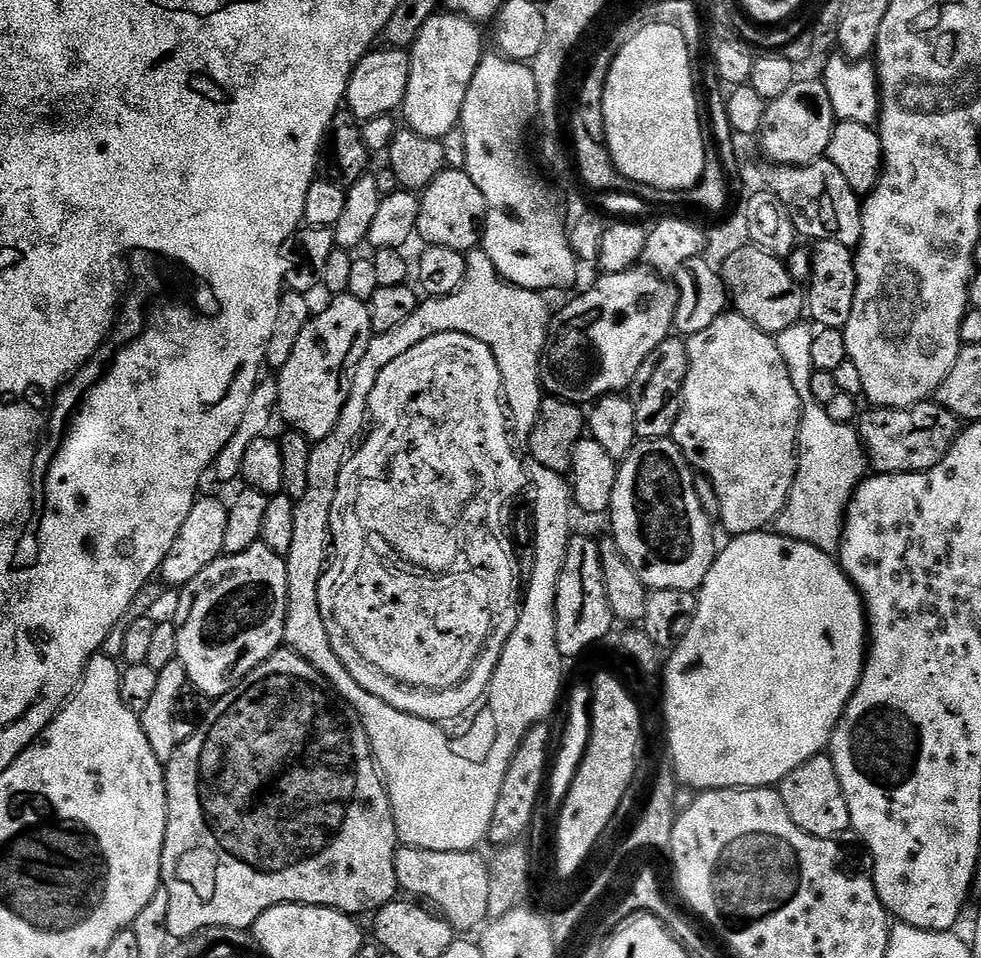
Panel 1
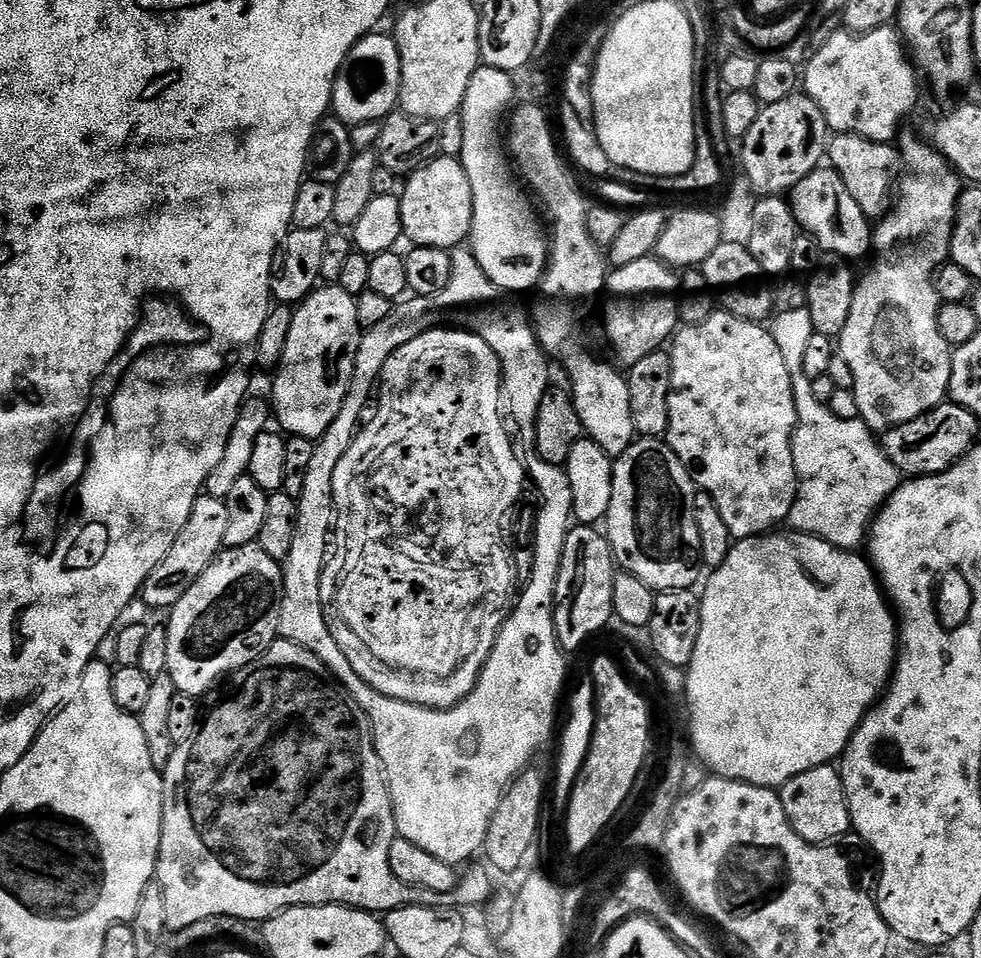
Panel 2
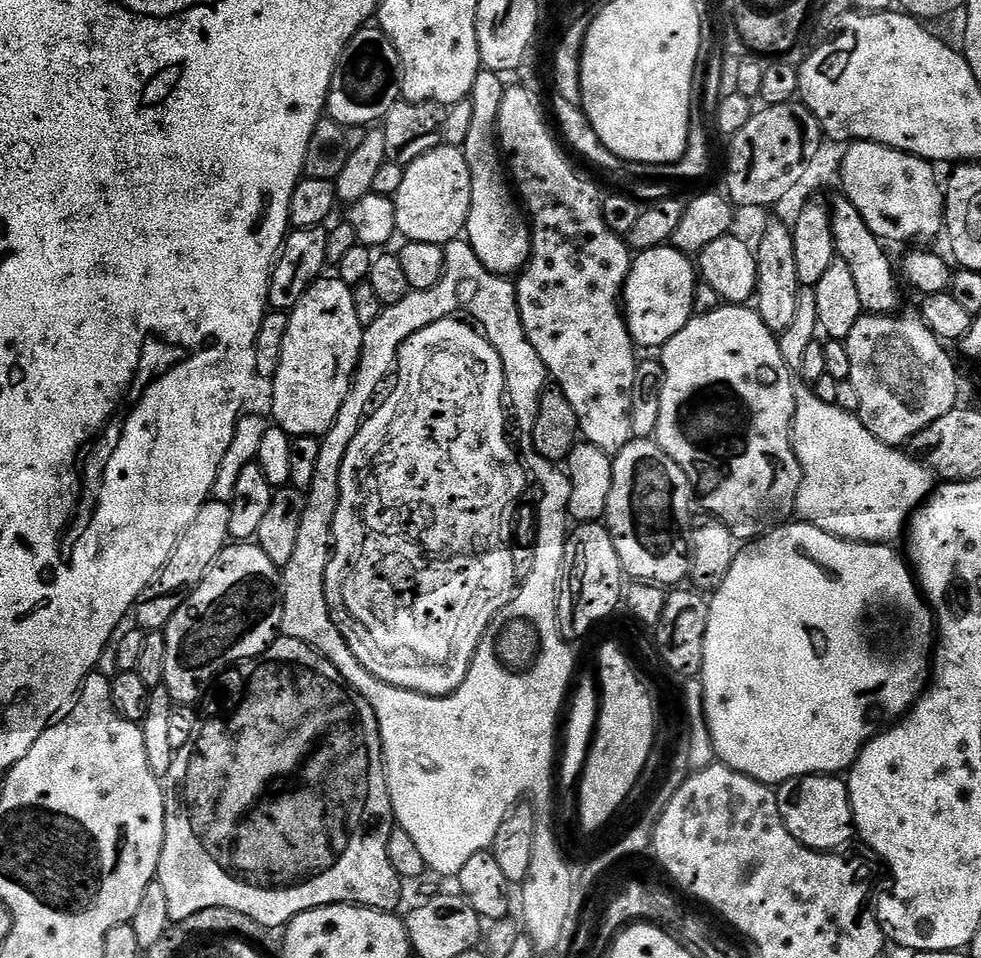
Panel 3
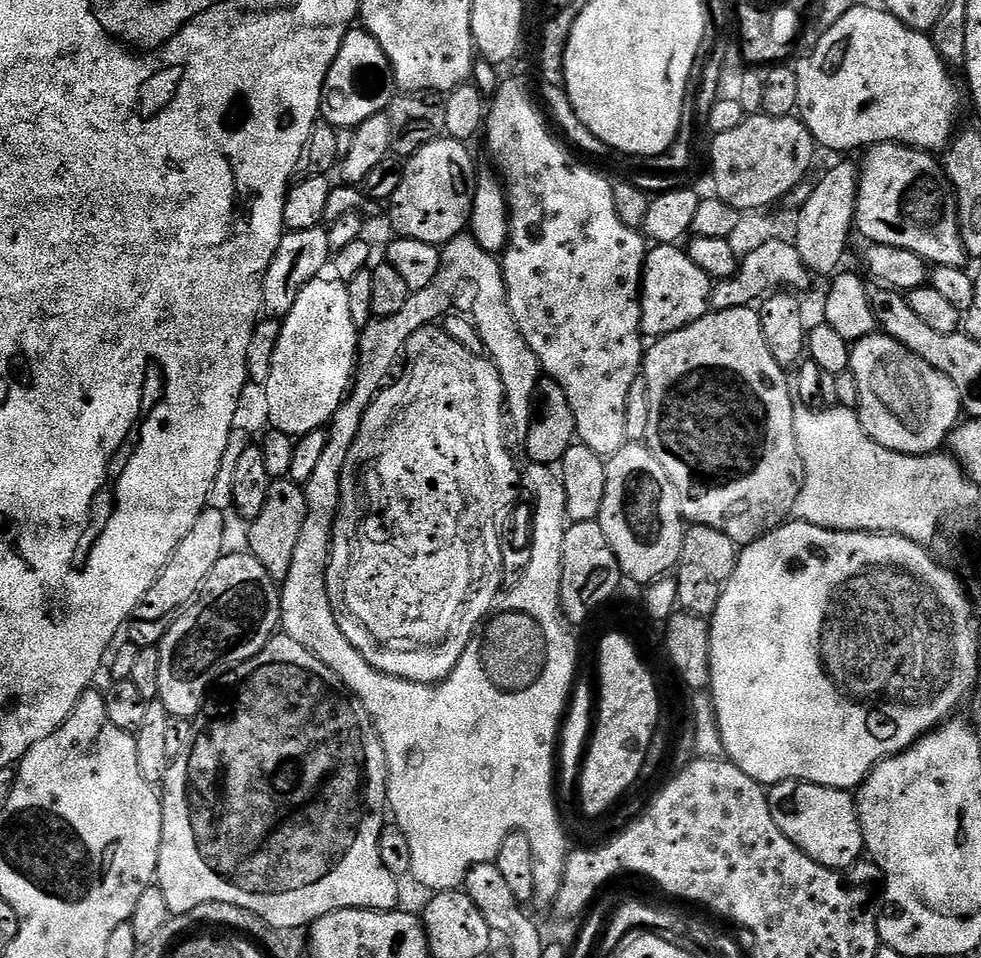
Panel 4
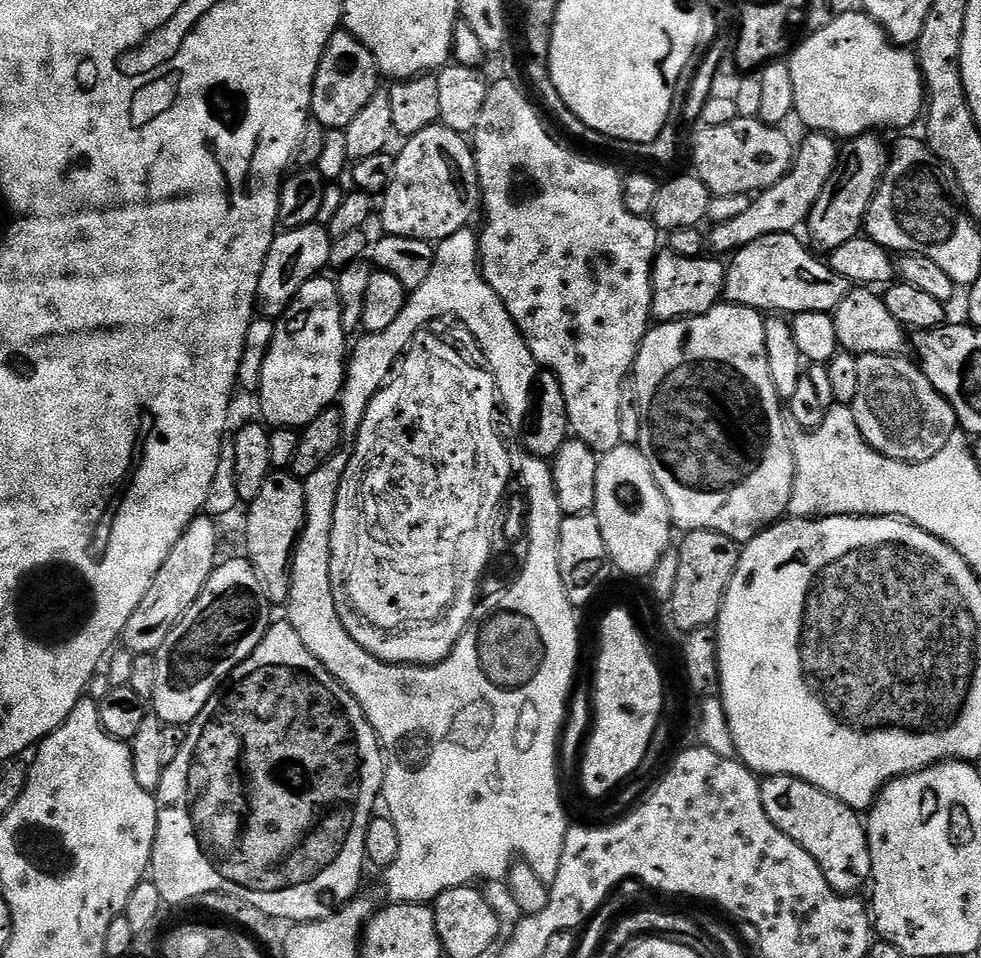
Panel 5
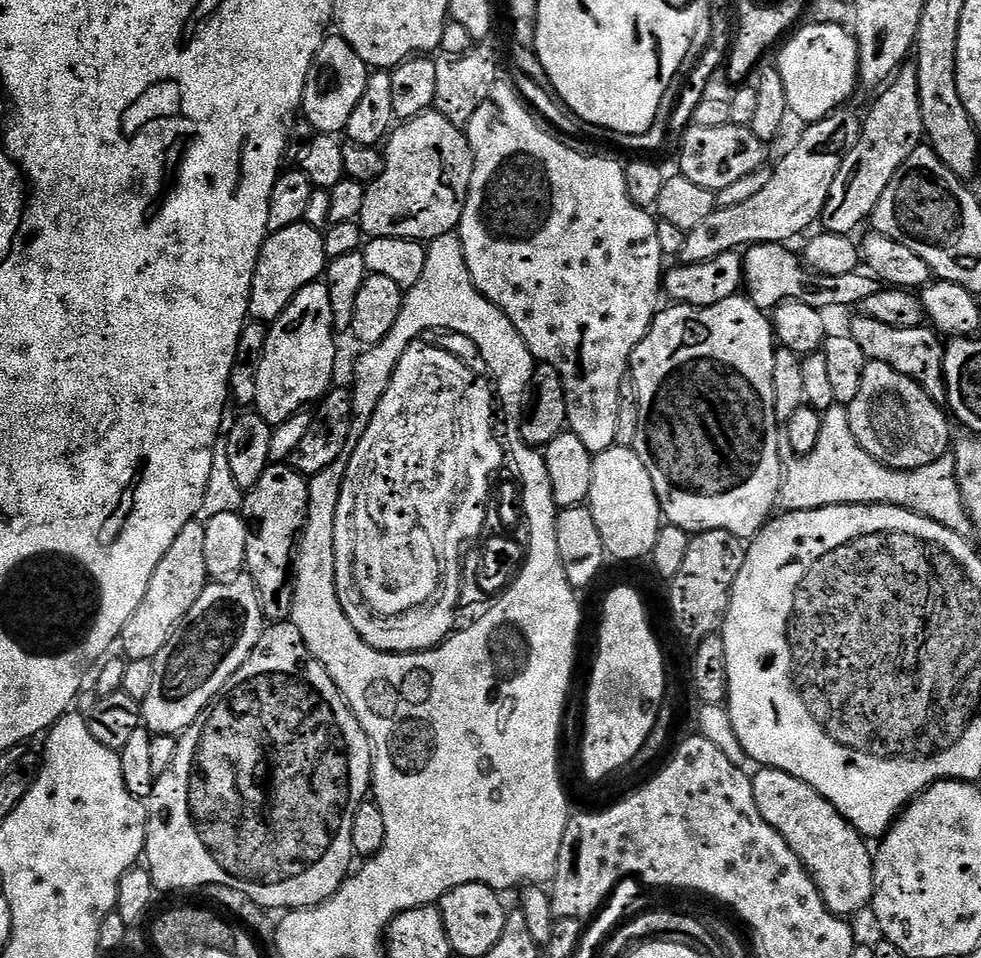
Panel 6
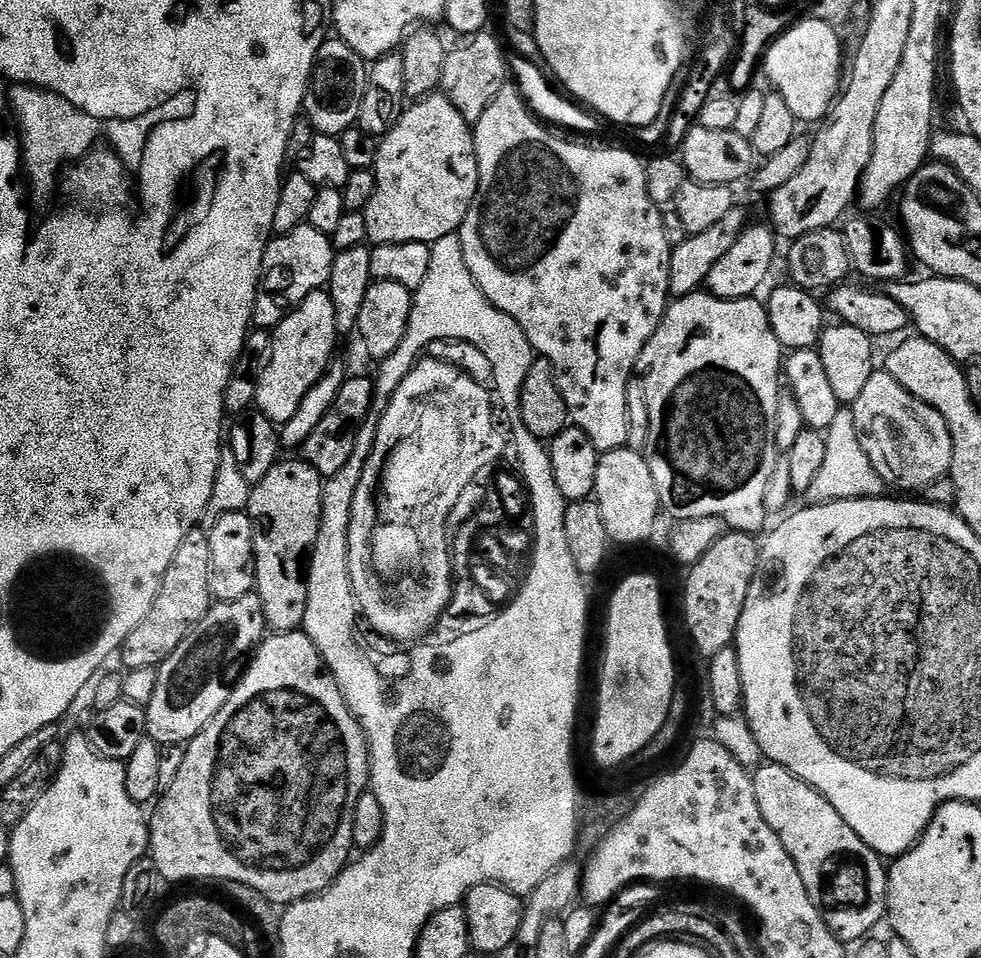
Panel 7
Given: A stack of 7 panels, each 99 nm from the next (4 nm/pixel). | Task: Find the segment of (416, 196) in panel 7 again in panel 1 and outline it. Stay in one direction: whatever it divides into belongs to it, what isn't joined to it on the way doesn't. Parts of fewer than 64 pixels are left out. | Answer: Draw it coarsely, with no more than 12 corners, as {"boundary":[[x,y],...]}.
{"boundary":[[467,171],[424,189],[416,232],[425,245],[481,247],[488,213]]}

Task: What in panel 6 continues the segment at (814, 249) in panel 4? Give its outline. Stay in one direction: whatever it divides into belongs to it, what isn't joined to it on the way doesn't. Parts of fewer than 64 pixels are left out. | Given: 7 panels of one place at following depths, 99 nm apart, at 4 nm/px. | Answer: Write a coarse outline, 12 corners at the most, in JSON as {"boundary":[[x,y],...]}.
{"boundary":[[915,63],[865,114],[823,231],[849,235],[923,143]]}

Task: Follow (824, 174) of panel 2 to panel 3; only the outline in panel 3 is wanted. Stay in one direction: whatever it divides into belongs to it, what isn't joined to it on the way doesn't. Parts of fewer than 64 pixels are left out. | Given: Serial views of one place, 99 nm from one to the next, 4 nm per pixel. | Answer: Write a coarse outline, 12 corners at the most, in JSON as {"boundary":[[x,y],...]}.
{"boundary":[[847,198],[830,204],[839,259],[865,313],[901,307],[885,245]]}

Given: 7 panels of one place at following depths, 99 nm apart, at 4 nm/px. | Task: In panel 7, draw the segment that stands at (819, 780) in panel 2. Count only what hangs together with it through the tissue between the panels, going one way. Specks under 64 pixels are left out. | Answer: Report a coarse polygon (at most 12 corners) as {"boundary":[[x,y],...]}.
{"boundary":[[780,764],[752,782],[766,826],[841,942],[886,916],[888,868]]}

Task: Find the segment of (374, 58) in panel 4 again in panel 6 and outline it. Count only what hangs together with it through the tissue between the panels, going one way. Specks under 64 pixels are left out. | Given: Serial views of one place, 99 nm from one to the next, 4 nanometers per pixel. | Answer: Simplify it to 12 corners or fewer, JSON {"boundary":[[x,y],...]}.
{"boundary":[[325,35],[304,87],[303,119],[343,133],[368,64]]}

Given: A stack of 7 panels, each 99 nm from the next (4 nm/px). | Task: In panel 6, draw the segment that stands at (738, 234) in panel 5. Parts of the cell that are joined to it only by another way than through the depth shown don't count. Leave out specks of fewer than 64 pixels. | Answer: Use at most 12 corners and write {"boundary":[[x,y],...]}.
{"boundary":[[837,110],[803,130],[754,198],[717,208],[679,259],[784,244],[824,215],[858,142]]}

